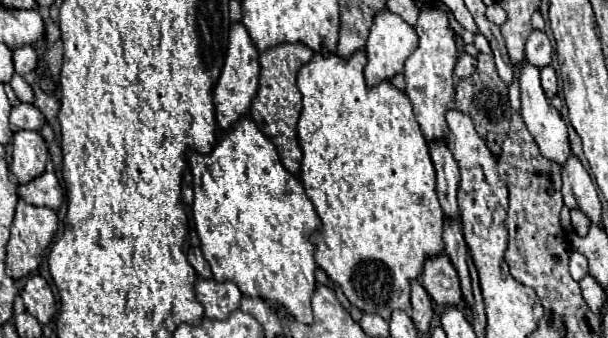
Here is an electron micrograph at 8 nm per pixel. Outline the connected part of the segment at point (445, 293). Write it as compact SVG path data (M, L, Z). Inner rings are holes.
M445 253L425 259L419 281L435 303L439 305L459 305L461 303L463 295L459 287L459 277L449 257L445 257Z

